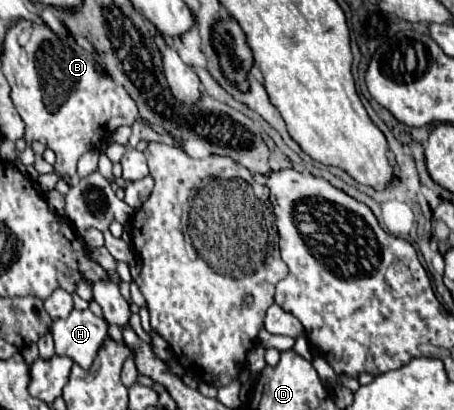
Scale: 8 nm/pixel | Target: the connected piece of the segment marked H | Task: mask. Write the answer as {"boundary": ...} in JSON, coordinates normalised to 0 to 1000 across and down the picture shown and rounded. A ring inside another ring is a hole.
{"boundary":[[[163,754],[145,778],[119,783],[115,817],[123,837],[123,866],[154,871],[194,905],[229,827],[238,827],[238,788],[198,754]]]}

